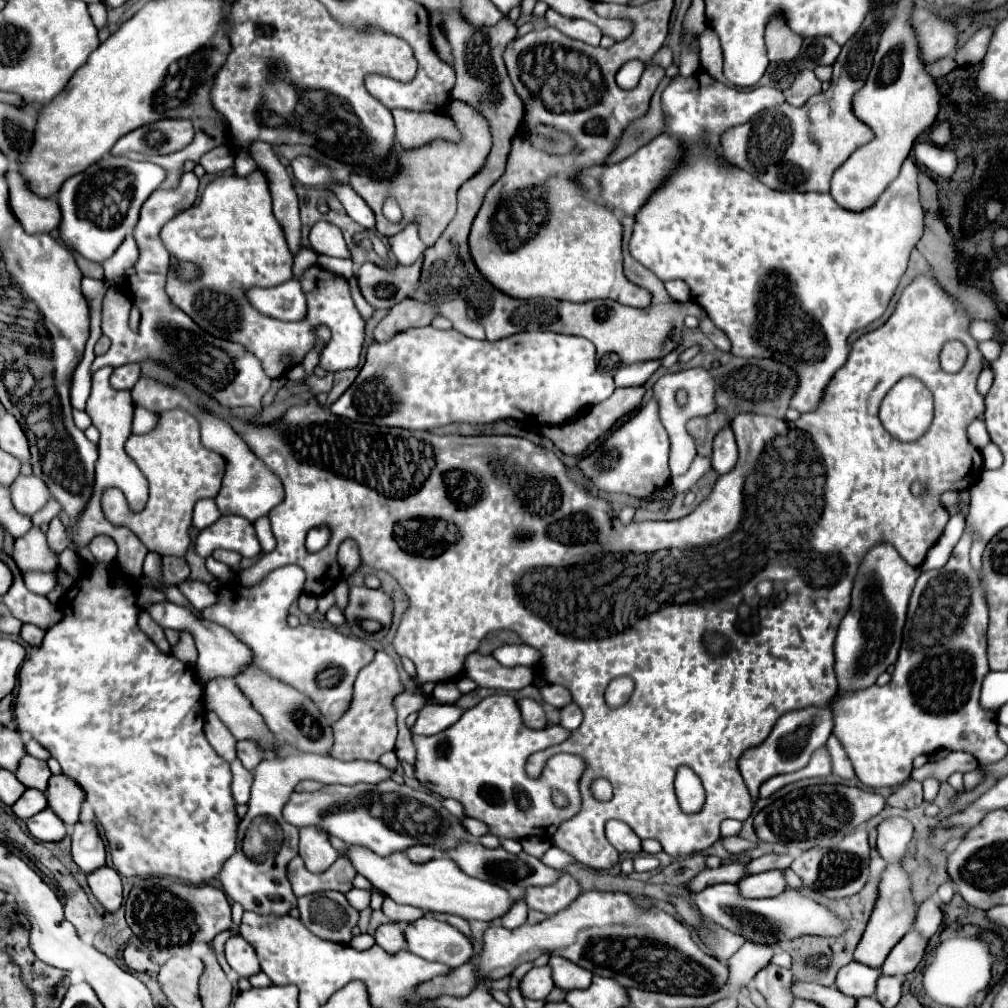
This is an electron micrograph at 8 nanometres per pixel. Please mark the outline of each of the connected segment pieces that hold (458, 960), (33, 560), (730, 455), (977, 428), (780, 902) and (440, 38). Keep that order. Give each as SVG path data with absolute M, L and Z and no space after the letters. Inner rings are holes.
M432 917L418 919L412 927L404 927L406 947L418 957L458 967L474 955L474 943L456 927Z
M32 527L26 535L16 539L14 559L18 559L22 571L36 569L54 573L58 569L58 557L48 549L46 535L38 527Z
M724 427L714 437L714 453L712 453L712 469L716 469L720 475L728 473L738 461L738 449L734 441L734 433L730 427Z
M974 419L974 421L968 425L968 439L970 439L970 443L972 443L974 447L978 447L978 449L982 449L982 447L986 447L986 445L990 443L988 431L986 431L986 427L984 427L982 421Z
M720 883L706 887L694 895L694 901L704 917L726 927L732 933L740 933L746 939L756 939L756 943L778 945L784 939L794 939L800 935L840 935L848 923L820 903L798 895L794 889L786 889L778 897L770 899L744 899L738 895L738 887L730 883Z
M431 26L430 34L432 37L432 42L434 48L436 49L437 53L440 55L440 58L444 60L448 65L451 67L453 66L453 56L452 51L449 43L447 42L446 38L444 37L441 29L439 26Z

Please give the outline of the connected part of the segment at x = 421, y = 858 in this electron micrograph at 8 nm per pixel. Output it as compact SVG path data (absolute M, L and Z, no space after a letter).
M410 847L406 855L408 859L412 859L412 863L426 863L436 857L436 851L432 847Z

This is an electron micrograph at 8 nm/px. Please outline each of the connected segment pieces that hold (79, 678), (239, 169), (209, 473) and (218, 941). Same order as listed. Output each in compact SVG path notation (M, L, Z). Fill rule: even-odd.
M96 535L88 549L92 555L100 561L90 567L88 575L78 579L62 597L58 603L60 609L64 611L64 619L56 623L56 627L50 627L44 635L44 641L40 647L34 647L30 651L30 657L22 663L18 679L20 679L20 689L16 697L16 707L14 707L14 717L16 717L16 727L20 733L28 733L34 741L38 741L48 753L60 763L62 773L68 775L78 783L78 787L84 791L84 801L92 805L96 821L104 827L104 835L110 847L112 863L114 869L124 875L124 877L172 877L180 879L192 885L204 885L216 879L224 867L224 863L234 855L236 851L236 835L238 835L238 815L236 815L236 805L234 797L230 791L232 783L232 773L230 765L210 747L210 743L204 737L202 725L204 725L204 703L202 703L202 685L196 681L196 673L190 665L184 665L178 661L174 655L164 655L148 637L146 633L140 631L138 627L138 607L136 607L136 591L124 585L124 579L118 575L110 579L110 569L112 559L116 557L116 543L108 535Z
M240 151L240 153L236 155L236 161L234 161L234 173L236 173L238 177L244 177L244 175L248 175L252 169L256 169L254 159L250 157L250 153Z
M164 411L158 427L148 435L130 435L126 441L126 453L134 457L140 471L150 483L150 499L140 513L132 513L123 493L108 488L102 493L102 511L112 525L128 527L142 539L148 551L156 551L162 557L186 557L190 547L190 525L194 503L202 497L216 497L226 461L222 455L206 449L200 443L200 425L196 419L182 411Z
M228 929L228 931L222 931L220 935L216 935L214 939L212 939L212 949L214 949L214 953L216 953L216 959L218 959L218 963L220 963L220 967L228 973L228 963L226 963L226 957L224 957L224 943L230 939L230 937L234 937L234 935L238 935L238 931L236 929Z

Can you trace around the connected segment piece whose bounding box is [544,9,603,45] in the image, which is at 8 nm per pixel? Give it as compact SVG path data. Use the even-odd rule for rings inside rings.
M552 9L546 11L546 17L544 19L546 19L546 23L550 27L556 27L564 35L568 35L572 39L578 39L582 43L588 43L588 45L598 45L603 36L600 29L594 23L584 21L584 19L568 19L568 17L558 15Z

